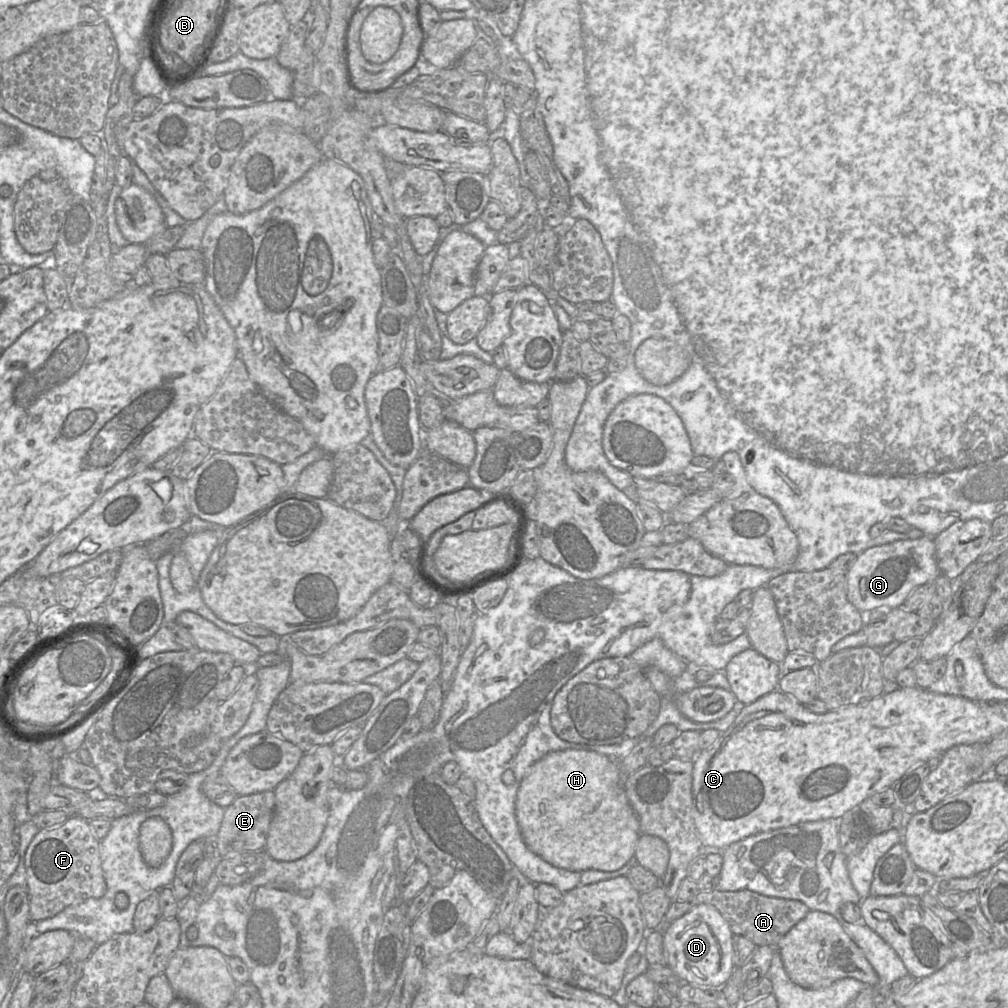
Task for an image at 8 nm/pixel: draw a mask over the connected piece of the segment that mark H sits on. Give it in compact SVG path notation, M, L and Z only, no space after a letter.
M553 751L537 761L519 786L516 816L523 840L533 853L557 868L579 873L587 870L619 870L635 857L641 835L639 818L624 788L620 759L594 751Z

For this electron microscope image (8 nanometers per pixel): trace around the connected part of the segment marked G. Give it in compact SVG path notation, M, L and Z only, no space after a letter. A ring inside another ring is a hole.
M923 535L917 539L874 546L858 554L855 563L846 573L847 598L860 612L877 607L893 609L902 606L913 590L929 582L934 582L935 594L943 603L950 599L954 581L939 570L934 537Z

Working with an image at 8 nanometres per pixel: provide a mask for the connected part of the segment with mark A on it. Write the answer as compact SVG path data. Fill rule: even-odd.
M750 890L699 892L687 901L673 901L666 913L665 923L670 925L690 910L701 904L714 906L728 922L734 935L743 936L757 947L769 946L777 949L784 936L802 919L809 908L799 900L767 897Z

